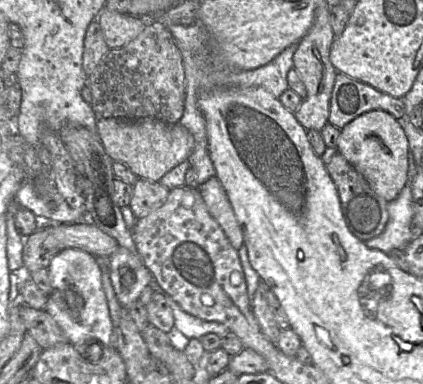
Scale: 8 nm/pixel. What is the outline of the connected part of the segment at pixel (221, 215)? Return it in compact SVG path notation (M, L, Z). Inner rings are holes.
M211 177L197 188L210 215L219 224L230 244L238 250L243 244L242 231L219 179Z

